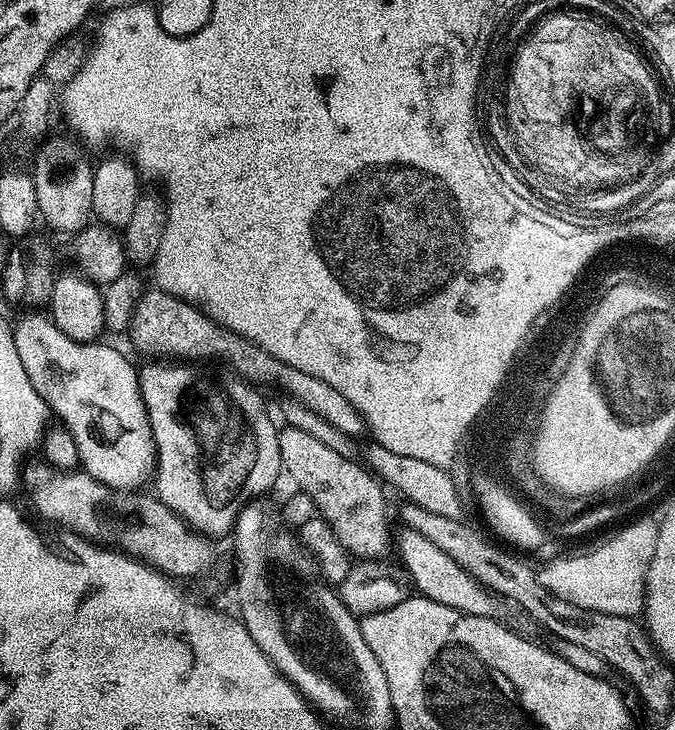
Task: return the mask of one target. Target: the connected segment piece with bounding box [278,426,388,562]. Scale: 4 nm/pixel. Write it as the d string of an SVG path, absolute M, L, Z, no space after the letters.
M284 426L279 429L279 434L280 467L286 476L296 483L299 491L310 494L319 519L332 527L332 533L349 557L375 561L375 556L382 555L388 548L388 540L380 529L388 512L381 481L363 463L355 464L351 455L343 456L338 450L330 450L330 446L318 442L318 438L303 430Z

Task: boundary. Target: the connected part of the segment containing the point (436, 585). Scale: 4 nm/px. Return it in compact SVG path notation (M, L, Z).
M404 528L401 531L398 548L400 558L408 570L409 576L416 583L415 591L421 596L430 598L434 602L442 602L442 606L450 606L462 614L474 614L475 616L495 617L497 597L488 589L483 588L450 554L445 554L438 546L434 546L424 535L418 534L418 530Z

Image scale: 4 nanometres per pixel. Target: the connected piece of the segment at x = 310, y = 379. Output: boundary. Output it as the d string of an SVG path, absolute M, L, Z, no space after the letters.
M157 288L143 291L130 317L128 335L137 352L150 360L172 362L202 362L226 356L227 362L238 372L237 375L256 388L270 386L284 391L291 399L298 400L307 409L316 411L316 377L305 374L294 366L274 358L250 339L234 334L212 319L193 304L177 299Z

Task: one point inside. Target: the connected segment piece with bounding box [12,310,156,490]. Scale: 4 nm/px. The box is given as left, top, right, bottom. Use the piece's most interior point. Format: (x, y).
(93, 389)

